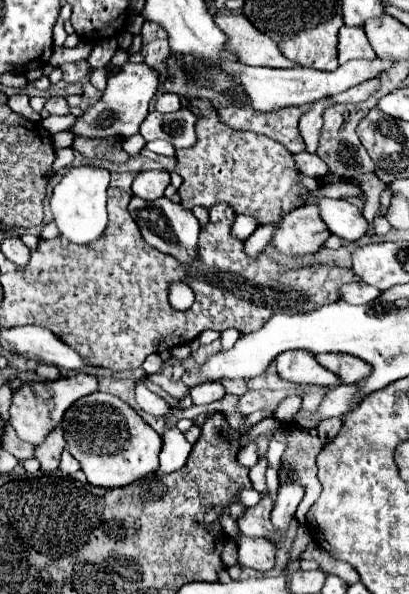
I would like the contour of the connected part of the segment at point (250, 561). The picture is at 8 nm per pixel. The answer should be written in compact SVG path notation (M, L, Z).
M243 537L239 545L239 563L257 571L271 571L275 565L275 545L267 539Z

